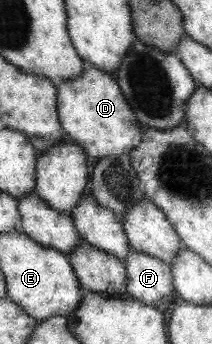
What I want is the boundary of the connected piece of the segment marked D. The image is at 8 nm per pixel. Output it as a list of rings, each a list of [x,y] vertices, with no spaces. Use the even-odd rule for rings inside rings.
[[[86,63],[84,71],[75,78],[56,84],[58,119],[65,137],[83,147],[89,160],[129,154],[143,138],[141,126],[133,116],[133,108],[126,101],[117,79]]]

